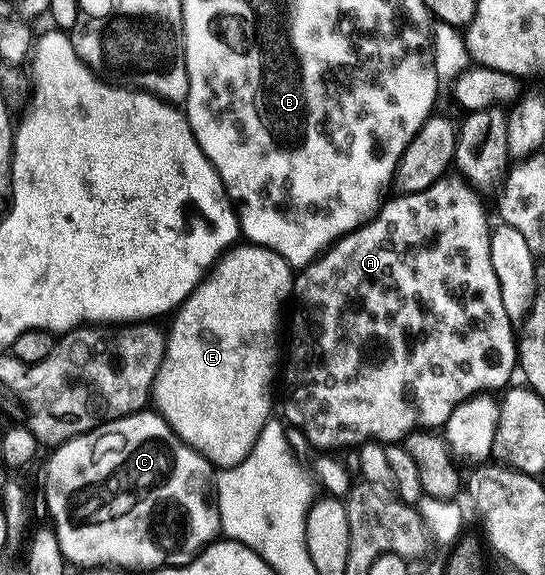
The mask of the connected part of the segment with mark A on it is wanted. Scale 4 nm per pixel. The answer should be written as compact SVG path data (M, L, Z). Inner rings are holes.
M455 172L438 178L429 188L416 194L399 194L392 202L384 201L370 222L340 238L294 275L293 294L303 294L299 338L303 338L307 346L289 350L291 367L285 372L285 382L295 382L295 394L289 394L291 402L282 399L281 410L282 417L303 433L312 447L320 446L320 451L335 452L338 446L358 448L368 440L399 444L416 428L442 427L453 408L467 398L484 392L502 391L512 381L511 373L517 370L517 334L511 331L511 317L505 312L505 304L501 304L501 284L497 284L497 272L493 272L493 260L489 256L492 227L487 226L487 210L479 194L476 187Z

